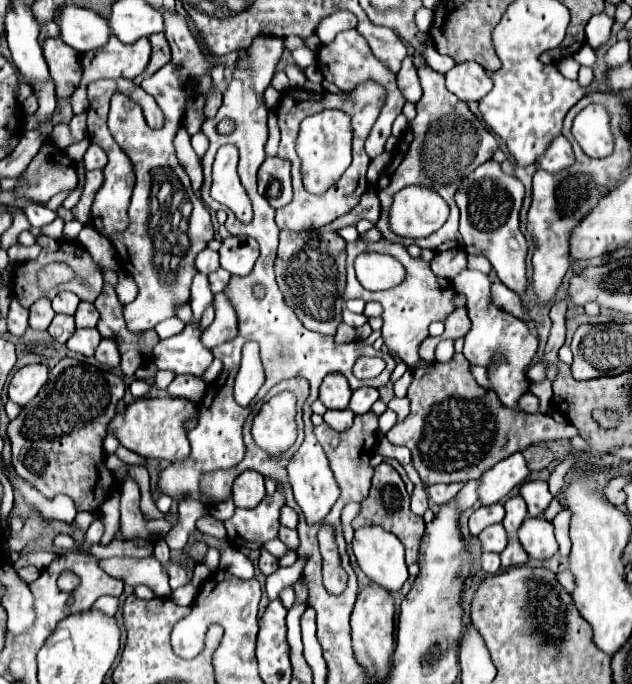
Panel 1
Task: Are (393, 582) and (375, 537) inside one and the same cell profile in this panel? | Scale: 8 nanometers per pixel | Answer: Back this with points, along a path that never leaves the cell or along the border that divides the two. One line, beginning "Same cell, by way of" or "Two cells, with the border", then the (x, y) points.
Same cell, by way of (383, 560)

